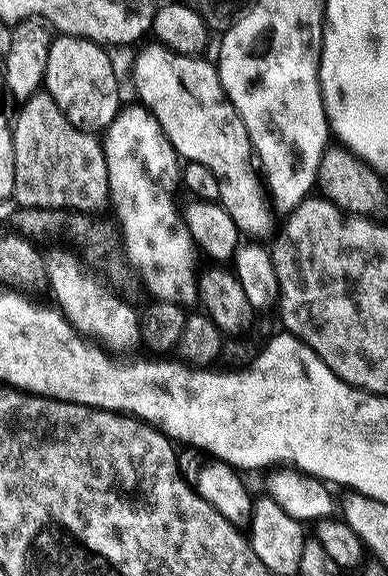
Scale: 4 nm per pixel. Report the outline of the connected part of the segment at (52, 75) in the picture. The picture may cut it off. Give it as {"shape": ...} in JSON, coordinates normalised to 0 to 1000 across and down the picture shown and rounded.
{"shape":[[[157,57],[131,71],[124,83],[116,161],[144,174],[155,194],[165,194],[188,219],[240,234],[271,227],[309,189],[304,128],[273,89],[271,78]]]}

